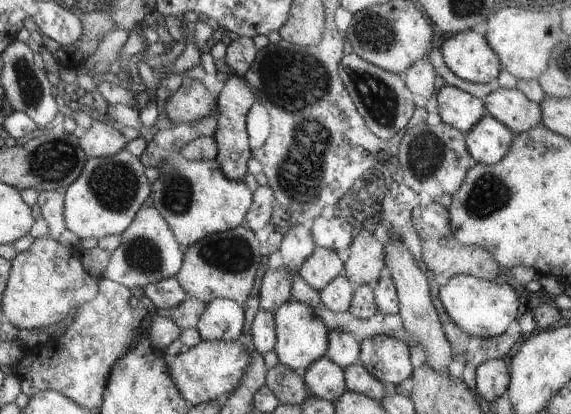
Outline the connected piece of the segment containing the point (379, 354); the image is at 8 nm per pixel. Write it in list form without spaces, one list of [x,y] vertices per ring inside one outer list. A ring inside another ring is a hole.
[[[377,335],[361,341],[358,362],[393,389],[412,375],[413,366],[409,356],[409,346],[401,339]]]

